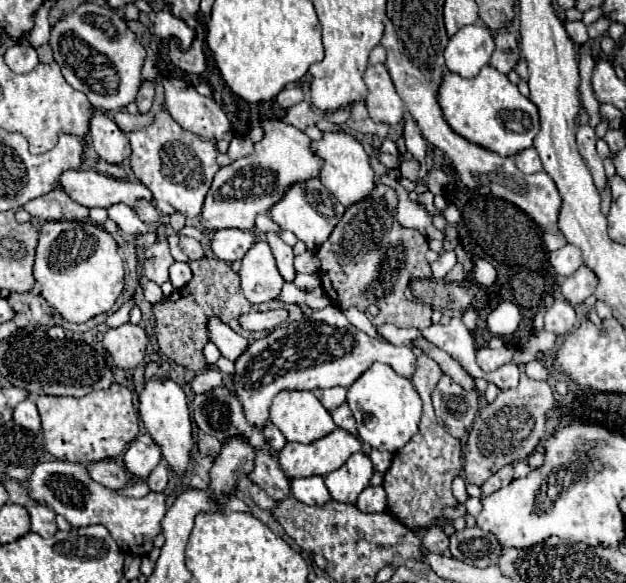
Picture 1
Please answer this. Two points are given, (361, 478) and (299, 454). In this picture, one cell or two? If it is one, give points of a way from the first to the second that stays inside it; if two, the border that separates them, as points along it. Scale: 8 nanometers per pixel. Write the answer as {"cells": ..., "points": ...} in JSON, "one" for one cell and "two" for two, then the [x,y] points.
{"cells":"two","points":[[323,476],[342,467],[351,455],[366,452]]}

